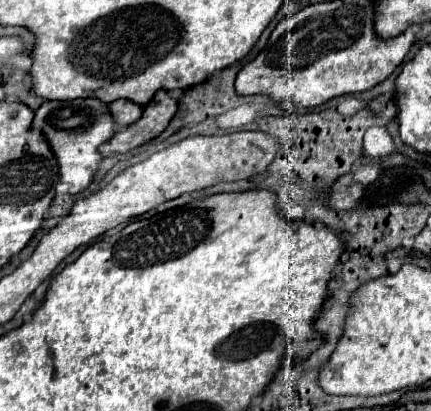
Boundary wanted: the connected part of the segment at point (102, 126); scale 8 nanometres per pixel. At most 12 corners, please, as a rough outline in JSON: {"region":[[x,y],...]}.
{"region":[[97,99],[43,101],[33,129],[83,191],[115,121]]}

